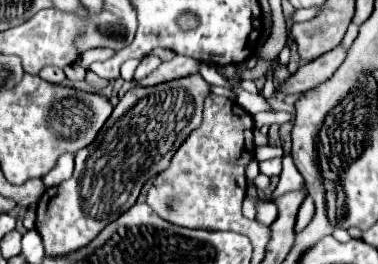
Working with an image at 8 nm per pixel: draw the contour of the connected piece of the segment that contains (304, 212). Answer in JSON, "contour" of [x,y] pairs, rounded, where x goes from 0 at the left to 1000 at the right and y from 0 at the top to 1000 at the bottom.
{"contour":[[[815,739],[815,746],[799,761],[799,777],[794,777],[794,792],[788,792],[788,814],[783,814],[783,852],[778,852],[778,875],[783,875],[783,883],[794,883],[794,875],[820,845],[825,799],[831,799],[831,769],[825,769],[825,746]]]}

